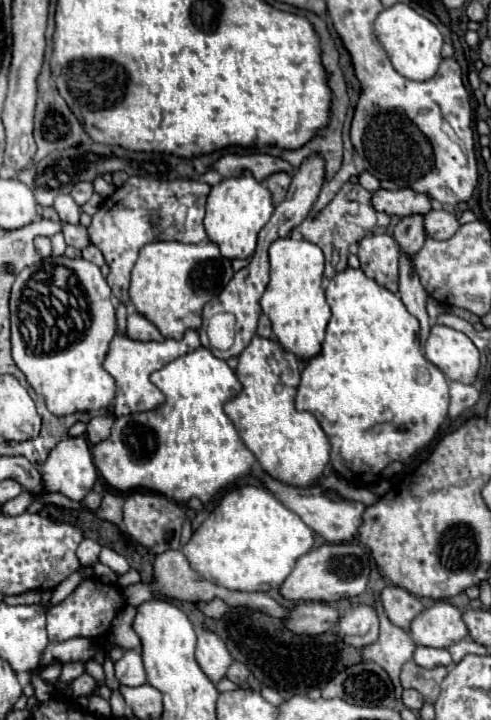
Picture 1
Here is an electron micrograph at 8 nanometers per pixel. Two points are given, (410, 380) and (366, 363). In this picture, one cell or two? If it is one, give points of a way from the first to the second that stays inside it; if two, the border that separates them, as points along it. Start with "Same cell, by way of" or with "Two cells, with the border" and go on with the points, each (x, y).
Same cell, by way of (403, 361)

